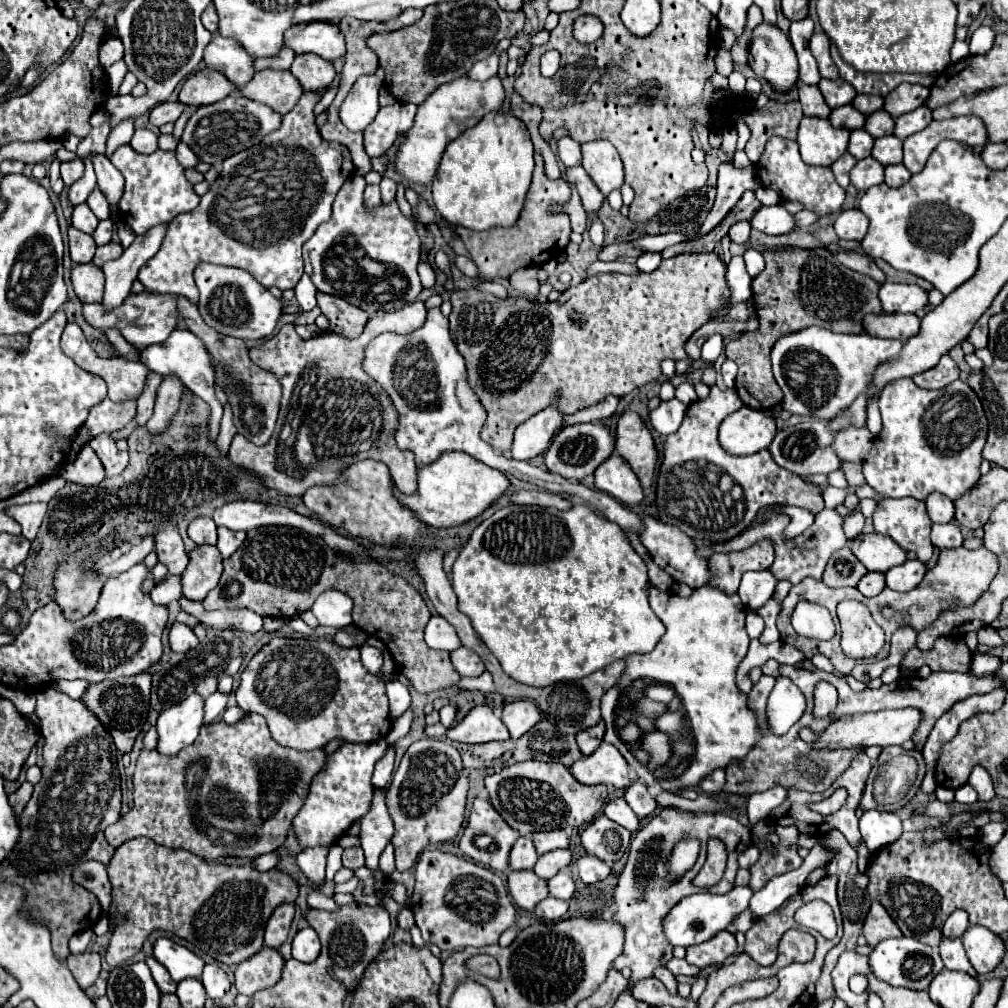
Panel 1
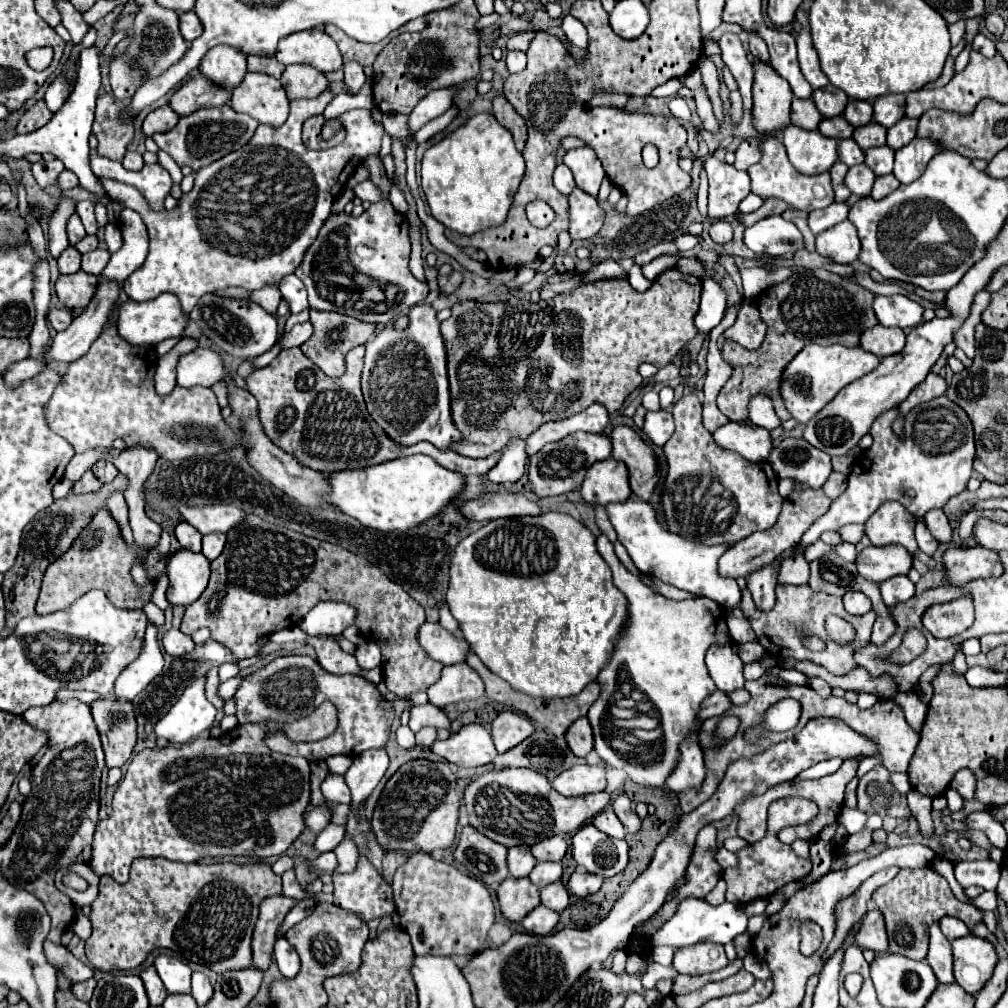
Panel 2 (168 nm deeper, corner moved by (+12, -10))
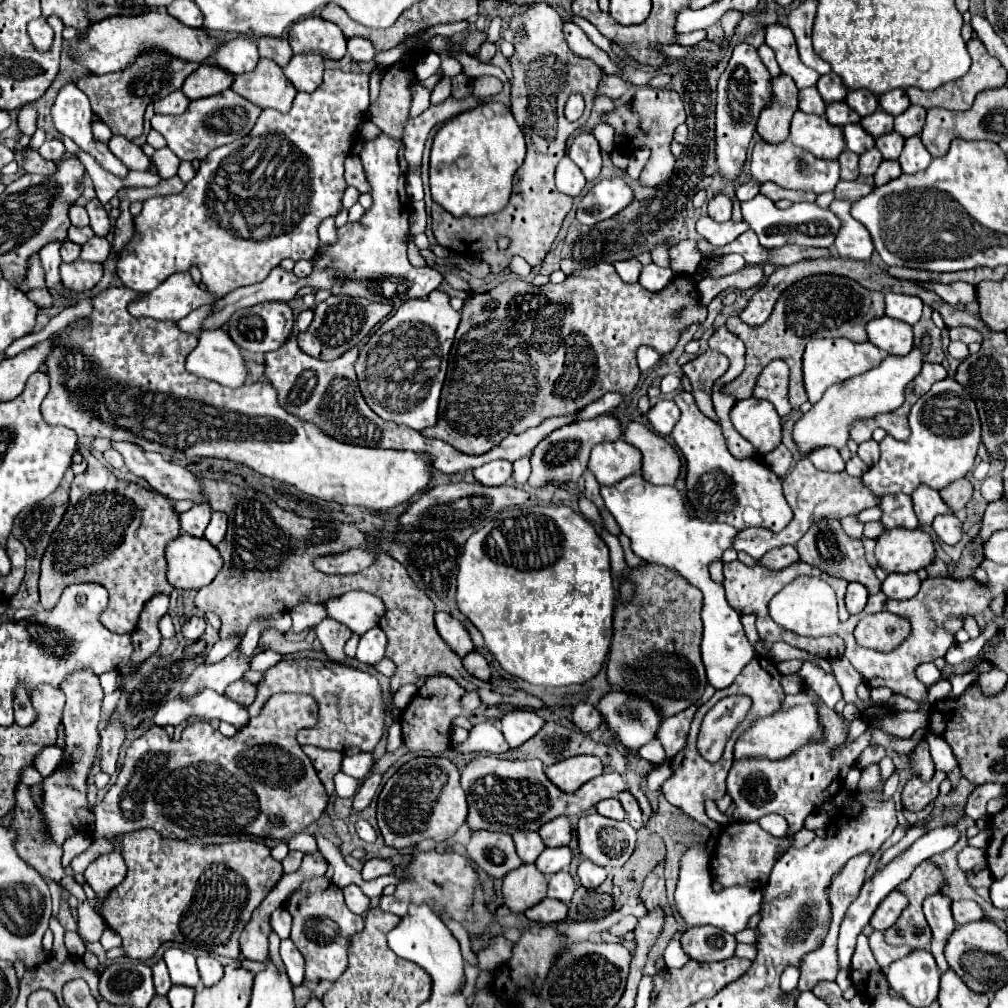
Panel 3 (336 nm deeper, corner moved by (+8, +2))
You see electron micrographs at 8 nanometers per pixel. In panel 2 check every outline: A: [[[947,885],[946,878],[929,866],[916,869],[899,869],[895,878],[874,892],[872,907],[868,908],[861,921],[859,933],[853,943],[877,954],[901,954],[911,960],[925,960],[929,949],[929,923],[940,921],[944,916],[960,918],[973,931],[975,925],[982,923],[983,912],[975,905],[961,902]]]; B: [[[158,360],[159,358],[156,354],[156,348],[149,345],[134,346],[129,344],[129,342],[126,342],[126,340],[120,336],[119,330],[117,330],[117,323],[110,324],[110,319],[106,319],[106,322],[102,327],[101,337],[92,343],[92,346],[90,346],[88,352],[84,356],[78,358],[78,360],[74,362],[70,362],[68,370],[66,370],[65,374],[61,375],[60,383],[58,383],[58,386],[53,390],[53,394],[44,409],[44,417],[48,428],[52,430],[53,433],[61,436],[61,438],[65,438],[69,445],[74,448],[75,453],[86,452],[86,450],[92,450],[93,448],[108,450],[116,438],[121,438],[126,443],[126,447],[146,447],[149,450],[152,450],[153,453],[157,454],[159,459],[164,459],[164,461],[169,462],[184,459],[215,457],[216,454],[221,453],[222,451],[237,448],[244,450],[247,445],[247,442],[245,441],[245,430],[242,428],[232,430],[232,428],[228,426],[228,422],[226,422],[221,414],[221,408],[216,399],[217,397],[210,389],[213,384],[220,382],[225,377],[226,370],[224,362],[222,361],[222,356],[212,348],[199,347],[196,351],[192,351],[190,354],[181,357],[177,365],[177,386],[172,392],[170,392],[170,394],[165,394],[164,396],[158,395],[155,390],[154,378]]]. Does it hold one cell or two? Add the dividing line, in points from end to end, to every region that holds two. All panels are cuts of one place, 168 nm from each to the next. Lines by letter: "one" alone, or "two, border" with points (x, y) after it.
A: two, border (872, 906), (876, 907), (883, 915), (888, 951)
B: two, border (177, 385), (184, 387), (201, 385), (209, 388)

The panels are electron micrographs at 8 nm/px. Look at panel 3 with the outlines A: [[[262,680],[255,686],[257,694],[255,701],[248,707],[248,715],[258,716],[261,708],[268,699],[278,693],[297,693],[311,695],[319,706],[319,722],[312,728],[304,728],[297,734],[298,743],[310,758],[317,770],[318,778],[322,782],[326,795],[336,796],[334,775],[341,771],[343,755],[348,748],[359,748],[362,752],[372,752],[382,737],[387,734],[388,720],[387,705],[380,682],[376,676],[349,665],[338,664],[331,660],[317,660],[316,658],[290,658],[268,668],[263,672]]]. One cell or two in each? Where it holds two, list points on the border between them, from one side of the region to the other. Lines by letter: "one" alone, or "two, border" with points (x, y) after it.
A: two, border (303, 745), (311, 744), (334, 749), (343, 754)

